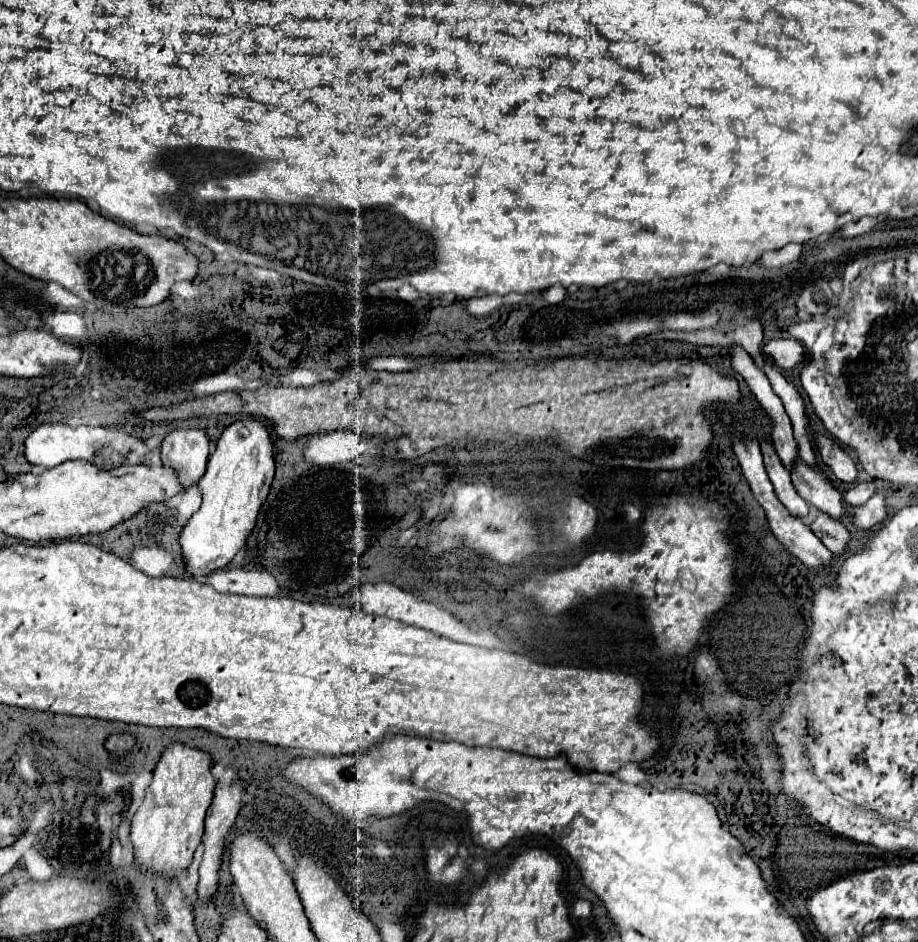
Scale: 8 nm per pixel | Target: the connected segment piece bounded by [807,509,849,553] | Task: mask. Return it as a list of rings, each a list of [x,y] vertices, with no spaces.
[[[813,509],[813,515],[807,519],[811,531],[823,541],[823,545],[829,547],[831,553],[843,553],[847,541],[849,541],[849,531],[841,525],[841,521],[833,519],[831,515]]]

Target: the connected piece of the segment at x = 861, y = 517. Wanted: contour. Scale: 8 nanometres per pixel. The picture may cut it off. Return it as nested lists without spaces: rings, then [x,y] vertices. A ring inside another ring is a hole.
[[[875,493],[865,505],[857,507],[853,513],[851,523],[857,529],[871,529],[873,525],[881,523],[887,517],[887,507],[885,507],[885,497],[881,493]]]

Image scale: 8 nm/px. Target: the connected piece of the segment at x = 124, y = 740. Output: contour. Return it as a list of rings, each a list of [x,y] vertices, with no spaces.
[[[113,735],[109,737],[109,741],[105,743],[107,751],[111,755],[117,755],[117,757],[123,757],[131,747],[135,745],[135,739],[131,735]]]

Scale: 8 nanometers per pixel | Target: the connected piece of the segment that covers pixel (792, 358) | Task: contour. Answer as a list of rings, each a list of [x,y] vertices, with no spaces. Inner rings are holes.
[[[771,339],[763,345],[763,355],[779,369],[791,369],[803,363],[803,345],[797,339]]]

